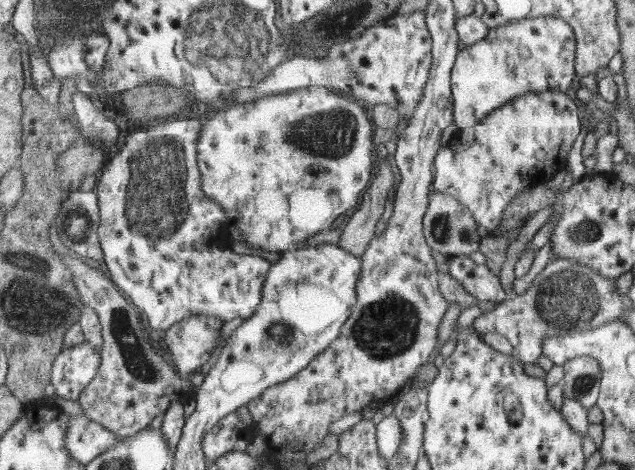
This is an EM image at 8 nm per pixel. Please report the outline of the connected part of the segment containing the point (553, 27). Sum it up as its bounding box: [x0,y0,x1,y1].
[451,16,578,129]

